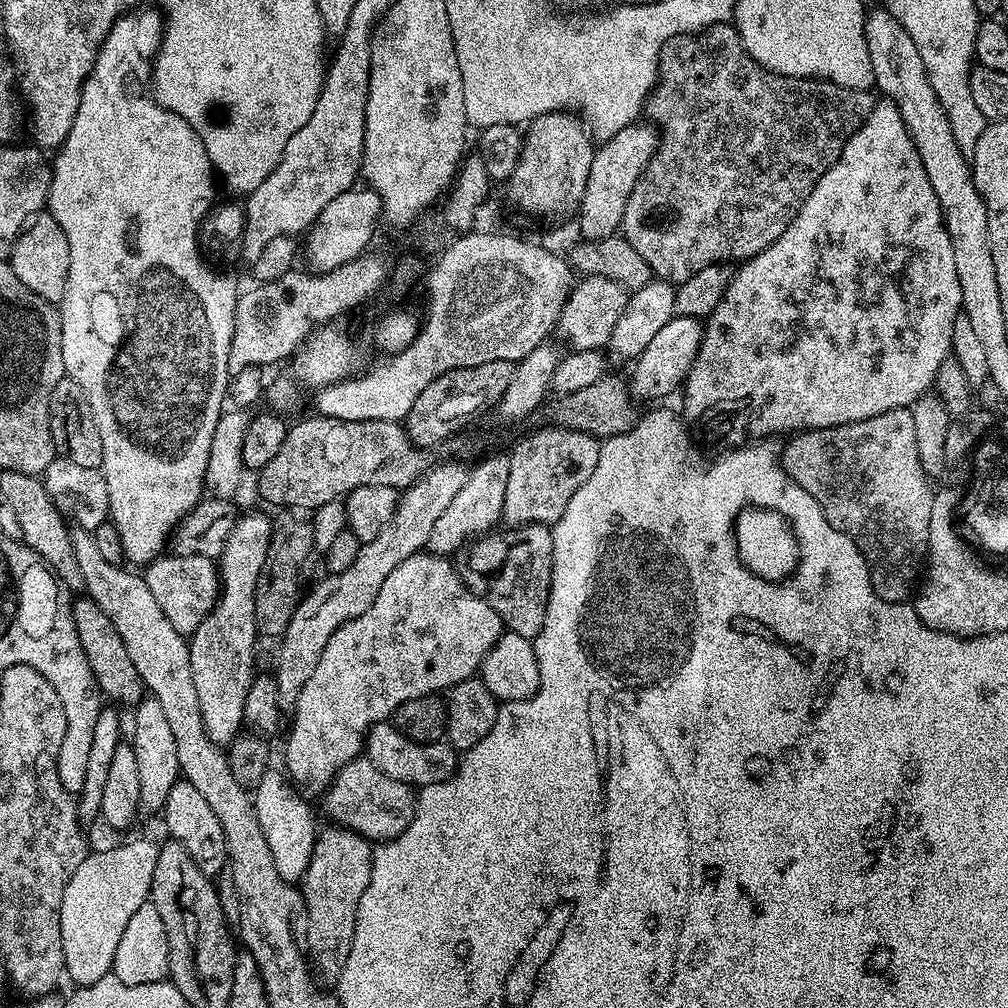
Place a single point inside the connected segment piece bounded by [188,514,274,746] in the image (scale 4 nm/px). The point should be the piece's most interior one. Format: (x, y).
(223, 649)

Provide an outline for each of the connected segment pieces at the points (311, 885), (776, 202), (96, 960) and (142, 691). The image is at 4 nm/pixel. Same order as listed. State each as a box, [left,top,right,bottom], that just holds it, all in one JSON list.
[[302,826,373,982],[622,23,874,286],[60,840,160,986],[72,598,146,706]]

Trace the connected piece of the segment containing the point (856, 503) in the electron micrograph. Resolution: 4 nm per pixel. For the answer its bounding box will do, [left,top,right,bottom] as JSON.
[779,407,934,530]

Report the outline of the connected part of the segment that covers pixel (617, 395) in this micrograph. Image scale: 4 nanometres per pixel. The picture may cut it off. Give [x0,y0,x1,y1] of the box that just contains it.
[538,374,638,442]

